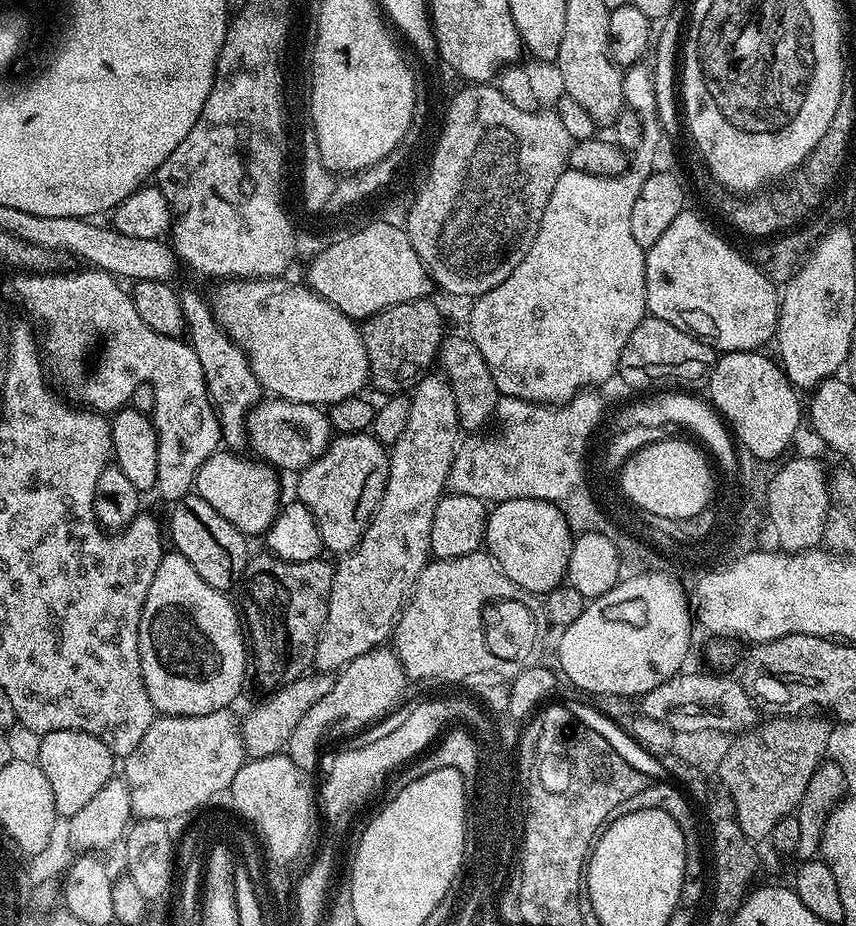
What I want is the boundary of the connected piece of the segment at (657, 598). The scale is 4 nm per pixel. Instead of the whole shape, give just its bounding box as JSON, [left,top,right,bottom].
[559,570,694,698]

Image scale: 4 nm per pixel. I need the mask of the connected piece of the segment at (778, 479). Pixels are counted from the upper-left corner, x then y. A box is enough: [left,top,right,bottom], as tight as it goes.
[771,456,830,548]

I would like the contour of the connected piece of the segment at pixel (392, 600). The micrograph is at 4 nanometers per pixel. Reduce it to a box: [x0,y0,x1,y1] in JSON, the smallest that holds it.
[314,373,461,673]

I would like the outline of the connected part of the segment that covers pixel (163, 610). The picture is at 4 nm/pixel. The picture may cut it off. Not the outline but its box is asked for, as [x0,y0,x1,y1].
[138,550,246,716]

